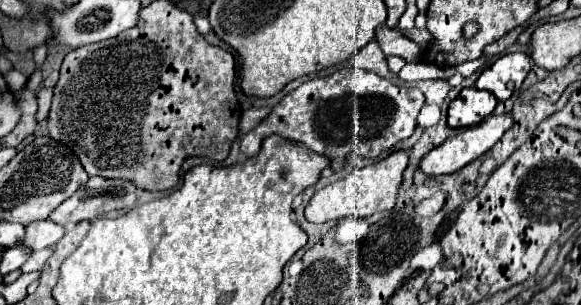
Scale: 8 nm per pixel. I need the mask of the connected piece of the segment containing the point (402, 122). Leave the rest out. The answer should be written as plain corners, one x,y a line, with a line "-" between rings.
346,68
326,78
308,80
284,96
272,114
242,138
240,150
248,158
256,156
266,136
280,134
282,138
300,142
308,146
308,150
326,156
332,170
342,170
352,150
362,158
378,158
380,152
410,138
422,106
424,94
418,88
400,88
374,72

